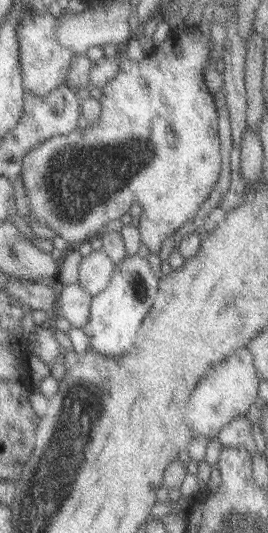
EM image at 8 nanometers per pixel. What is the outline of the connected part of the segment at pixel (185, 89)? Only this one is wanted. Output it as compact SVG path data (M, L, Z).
M201 20L198 28L195 30L190 30L186 27L184 27L182 31L170 29L170 33L166 39L157 47L154 46L138 63L136 61L130 61L125 54L117 54L117 73L115 77L99 88L101 94L100 98L97 99L100 105L98 120L88 123L87 127L84 128L84 132L78 132L78 130L75 129L66 135L48 138L48 140L44 140L38 147L32 148L30 152L24 154L21 162L21 176L26 205L28 205L28 211L30 211L29 221L45 224L58 238L62 238L64 242L67 242L74 248L77 244L99 235L110 221L118 220L122 215L128 213L129 206L132 203L137 203L142 210L138 217L139 226L137 230L139 231L139 242L142 246L146 246L150 253L158 253L162 242L166 240L167 236L173 236L182 225L186 224L186 222L193 221L193 217L196 215L200 205L202 205L208 197L220 173L221 158L219 155L219 139L217 136L216 109L213 103L213 96L207 91L203 77L203 68L206 66L209 56L209 25L210 21Z

